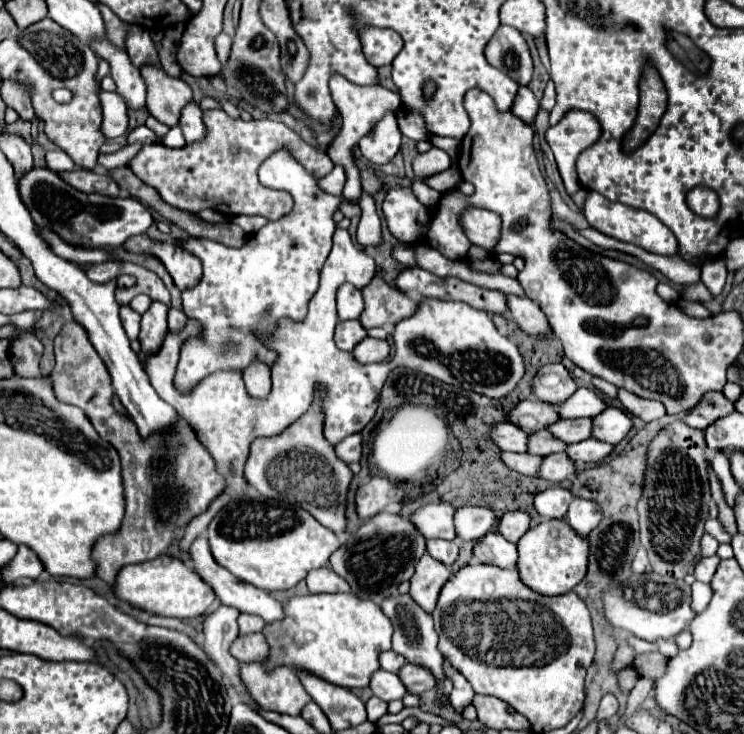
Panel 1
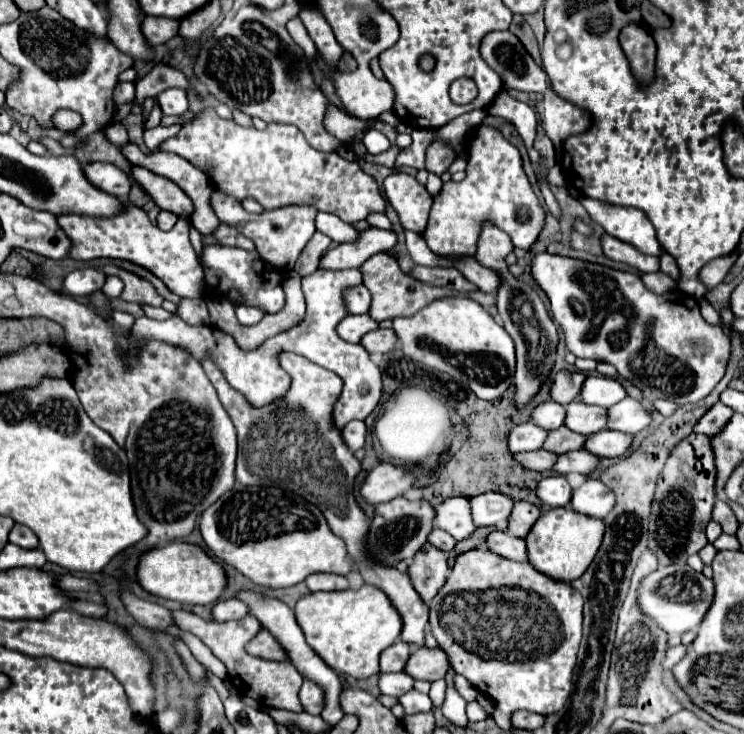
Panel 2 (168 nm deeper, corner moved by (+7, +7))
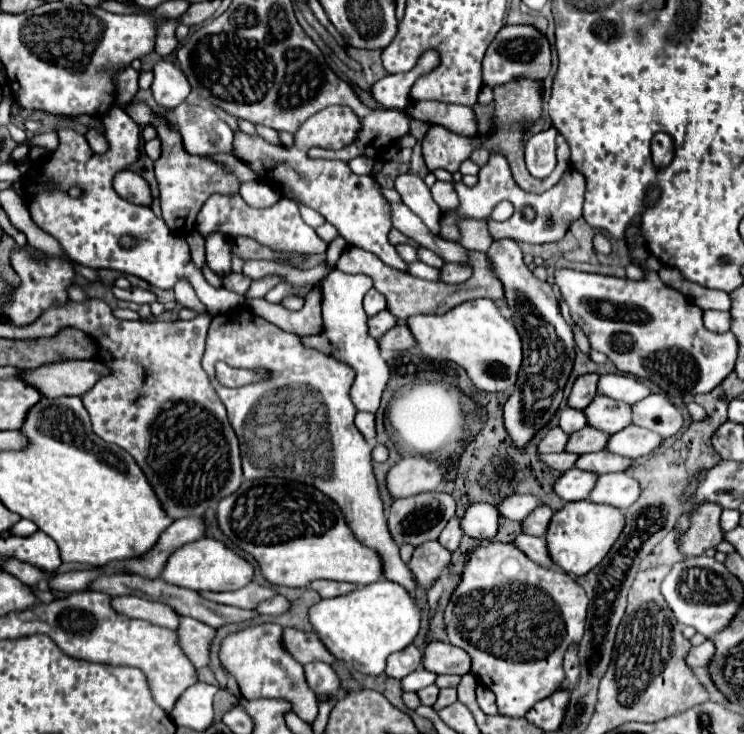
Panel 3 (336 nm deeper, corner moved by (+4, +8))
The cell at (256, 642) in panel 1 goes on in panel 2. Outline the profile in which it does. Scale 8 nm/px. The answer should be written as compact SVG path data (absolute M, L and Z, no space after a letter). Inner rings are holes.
M262 629L248 645L246 645L248 653L258 655L262 659L272 659L272 661L288 661L286 651L282 649L282 645L272 637L272 633L268 633L268 629Z

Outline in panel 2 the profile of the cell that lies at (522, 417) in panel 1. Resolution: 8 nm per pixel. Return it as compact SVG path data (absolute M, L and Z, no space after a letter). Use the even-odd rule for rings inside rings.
M546 401L546 403L538 405L538 407L534 407L532 419L534 419L534 423L540 425L542 429L552 431L552 429L558 429L558 427L564 425L566 409L564 409L560 403L556 403L556 401Z

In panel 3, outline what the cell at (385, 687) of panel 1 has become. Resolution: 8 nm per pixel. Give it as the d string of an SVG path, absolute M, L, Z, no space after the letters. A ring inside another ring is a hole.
M415 670L411 674L407 674L403 680L401 680L401 690L403 692L417 692L425 686L431 686L435 682L437 674L433 672L427 672L427 670Z

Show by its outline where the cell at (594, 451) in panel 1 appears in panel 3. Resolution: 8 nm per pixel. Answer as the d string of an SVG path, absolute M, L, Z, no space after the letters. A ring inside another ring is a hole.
M631 424L623 428L623 432L617 432L611 436L611 440L607 442L607 450L615 454L639 458L639 456L651 454L661 444L661 440L663 438L659 434Z

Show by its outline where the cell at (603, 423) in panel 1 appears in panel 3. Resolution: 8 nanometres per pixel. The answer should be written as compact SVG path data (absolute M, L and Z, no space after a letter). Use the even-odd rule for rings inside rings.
M651 394L635 402L631 406L631 420L635 426L659 432L663 438L677 434L683 426L681 412L663 394Z

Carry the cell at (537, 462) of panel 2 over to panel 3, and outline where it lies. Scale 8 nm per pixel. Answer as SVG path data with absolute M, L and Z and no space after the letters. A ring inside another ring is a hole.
M559 452L559 454L539 454L539 458L541 458L549 468L559 470L559 472L565 472L565 470L569 470L569 468L575 464L575 460L577 460L579 456L569 454L569 452Z

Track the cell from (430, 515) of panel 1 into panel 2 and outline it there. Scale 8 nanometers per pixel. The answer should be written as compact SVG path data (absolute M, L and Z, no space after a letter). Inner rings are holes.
M452 497L436 507L436 527L448 531L456 541L470 537L476 531L470 513L470 499Z

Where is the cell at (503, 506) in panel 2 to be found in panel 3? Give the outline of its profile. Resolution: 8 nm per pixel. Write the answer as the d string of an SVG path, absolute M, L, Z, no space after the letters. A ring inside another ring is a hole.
M507 496L507 500L501 500L499 504L495 504L499 516L507 518L507 520L523 520L527 514L533 512L533 508L537 508L541 502L535 496Z

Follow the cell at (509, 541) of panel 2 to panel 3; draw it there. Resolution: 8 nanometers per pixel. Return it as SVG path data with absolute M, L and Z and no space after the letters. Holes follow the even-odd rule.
M519 534L515 538L515 546L527 554L527 558L531 558L533 562L537 562L539 566L545 566L545 568L553 568L553 562L547 554L547 544L545 544L545 538L535 538L535 536L529 536L529 534Z

